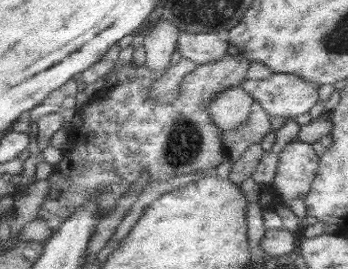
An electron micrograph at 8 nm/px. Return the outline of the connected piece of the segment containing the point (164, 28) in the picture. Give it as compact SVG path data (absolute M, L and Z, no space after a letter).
M164 18L150 25L141 46L146 52L145 65L148 65L151 71L164 71L172 65L170 57L176 50L179 32L171 21Z

